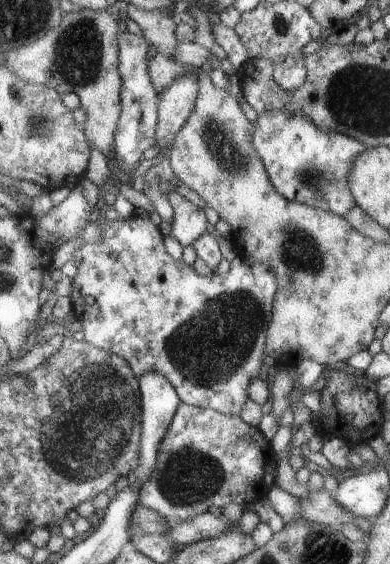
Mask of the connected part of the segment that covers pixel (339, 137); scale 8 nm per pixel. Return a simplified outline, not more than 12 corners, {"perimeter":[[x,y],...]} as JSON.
{"perimeter":[[265,112],[256,146],[285,198],[344,217],[369,150],[305,114]]}

